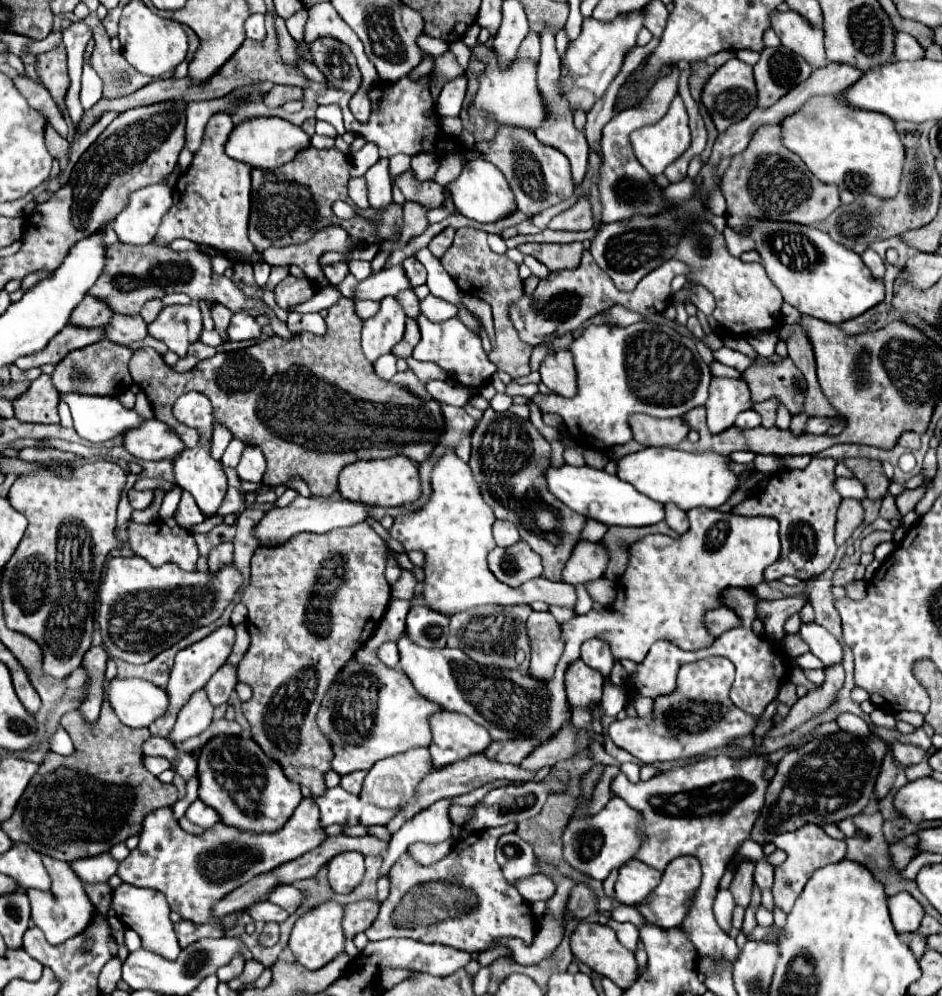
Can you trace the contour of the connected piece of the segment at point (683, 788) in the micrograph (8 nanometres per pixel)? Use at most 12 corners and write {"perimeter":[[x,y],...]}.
{"perimeter":[[718,755],[612,791],[642,811],[636,855],[680,855],[702,883],[680,925],[698,955],[738,957],[712,903],[764,805],[764,755]]}

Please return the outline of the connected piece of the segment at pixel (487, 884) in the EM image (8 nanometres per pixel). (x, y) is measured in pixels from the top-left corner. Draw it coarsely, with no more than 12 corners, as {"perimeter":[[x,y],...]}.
{"perimeter":[[454,841],[434,865],[404,853],[364,931],[486,951],[532,943],[530,903],[504,879],[496,841]]}

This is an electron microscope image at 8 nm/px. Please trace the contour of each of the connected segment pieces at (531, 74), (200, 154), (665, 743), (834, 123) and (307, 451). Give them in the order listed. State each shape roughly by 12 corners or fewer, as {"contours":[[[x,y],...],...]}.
{"contours":[[[486,43],[470,55],[486,63],[468,115],[488,125],[536,133],[548,119],[538,63],[508,67]],[[212,115],[174,187],[156,245],[184,237],[218,251],[248,241],[250,165]],[[734,665],[680,667],[652,717],[610,739],[642,763],[694,759],[750,735],[760,717],[730,701]],[[808,99],[784,145],[822,183],[898,195],[906,151],[894,121]],[[352,299],[186,373],[130,359],[154,417],[188,391],[262,449],[262,481],[336,493],[356,461],[426,461],[436,399],[374,375]]]}

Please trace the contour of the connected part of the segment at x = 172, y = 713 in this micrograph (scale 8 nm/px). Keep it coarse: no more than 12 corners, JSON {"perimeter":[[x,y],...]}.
{"perimeter":[[224,625],[176,653],[165,688],[170,711],[148,727],[172,733],[176,713],[231,654]]}

